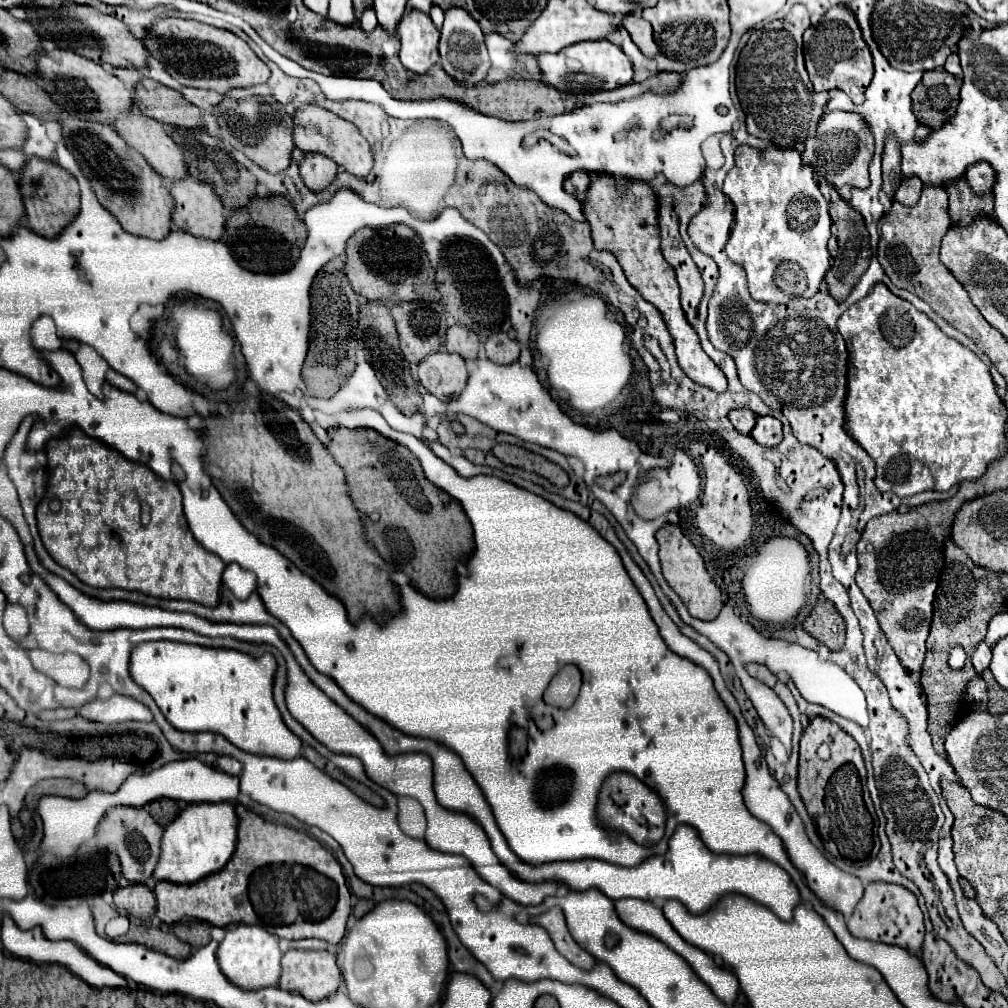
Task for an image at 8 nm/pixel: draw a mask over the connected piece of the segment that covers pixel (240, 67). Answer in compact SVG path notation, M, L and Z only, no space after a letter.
M164 18L152 26L152 36L144 40L148 52L160 60L172 78L182 86L206 88L228 94L232 88L250 88L270 78L268 66L250 50L250 46L228 30L182 18Z

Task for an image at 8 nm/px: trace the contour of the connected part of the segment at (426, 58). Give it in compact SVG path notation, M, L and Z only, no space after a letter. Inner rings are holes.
M412 8L402 18L398 32L400 32L400 44L402 44L398 58L404 68L422 76L434 64L438 64L440 32L424 12Z

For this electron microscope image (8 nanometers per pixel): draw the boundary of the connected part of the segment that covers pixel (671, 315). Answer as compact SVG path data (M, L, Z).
M590 174L594 182L590 182L586 200L582 206L586 222L592 226L592 240L598 250L608 250L616 256L620 262L628 282L640 292L640 296L654 304L664 320L666 326L674 338L676 344L676 356L678 364L684 370L684 374L702 384L708 386L714 392L724 392L726 380L720 368L712 364L712 360L702 352L700 340L694 332L694 328L688 324L684 310L680 306L680 290L676 282L674 268L664 260L660 252L660 226L658 226L658 198L654 190L646 182L632 182L624 192L616 190L612 184L612 176L604 174Z

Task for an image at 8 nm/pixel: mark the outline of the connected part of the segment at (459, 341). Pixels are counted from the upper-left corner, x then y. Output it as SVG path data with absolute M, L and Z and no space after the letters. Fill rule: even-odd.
M452 326L446 334L446 350L460 354L464 360L476 360L478 356L478 336L464 326Z

